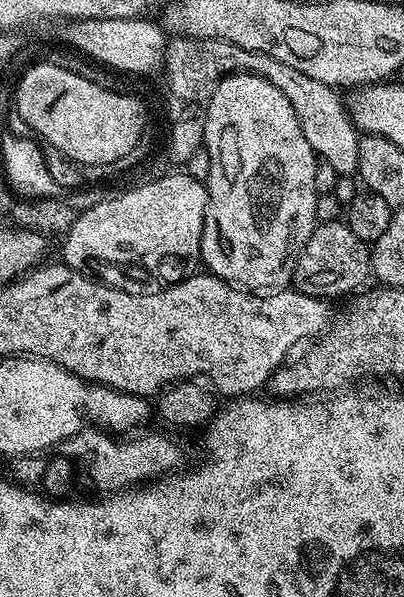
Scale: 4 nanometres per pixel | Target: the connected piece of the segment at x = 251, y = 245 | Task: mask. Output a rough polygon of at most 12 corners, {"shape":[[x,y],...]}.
{"shape":[[238,71],[203,112],[200,258],[284,289],[318,222],[294,105]]}

